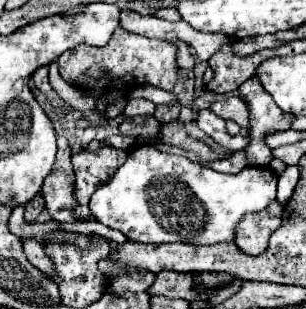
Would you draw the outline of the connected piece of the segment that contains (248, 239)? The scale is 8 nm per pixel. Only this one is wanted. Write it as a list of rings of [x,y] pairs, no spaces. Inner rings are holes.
[[[272,203],[264,213],[254,213],[240,221],[240,229],[236,231],[236,245],[246,255],[264,253],[270,235],[278,229],[282,219],[282,205]]]

